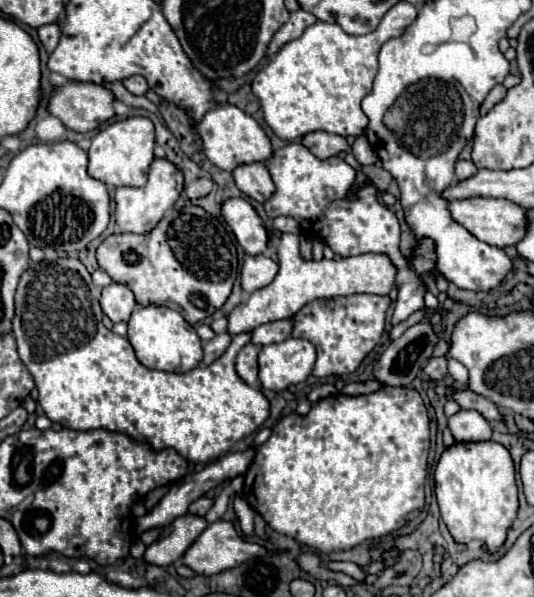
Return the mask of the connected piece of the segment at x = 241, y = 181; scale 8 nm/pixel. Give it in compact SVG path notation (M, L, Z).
M247 164L233 170L235 184L241 192L255 198L259 204L265 204L275 194L275 184L269 176L265 164Z

